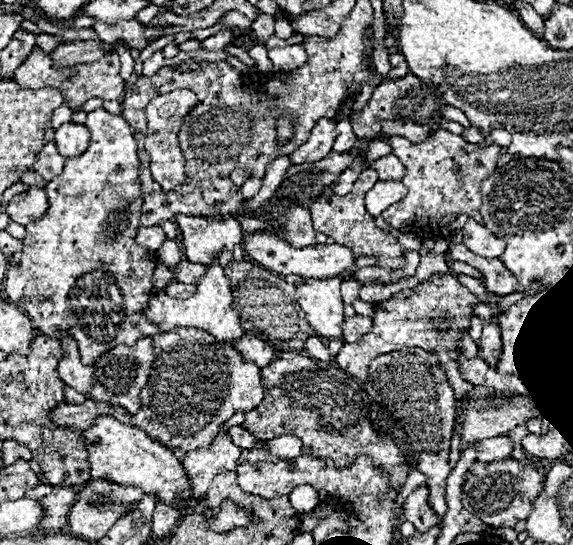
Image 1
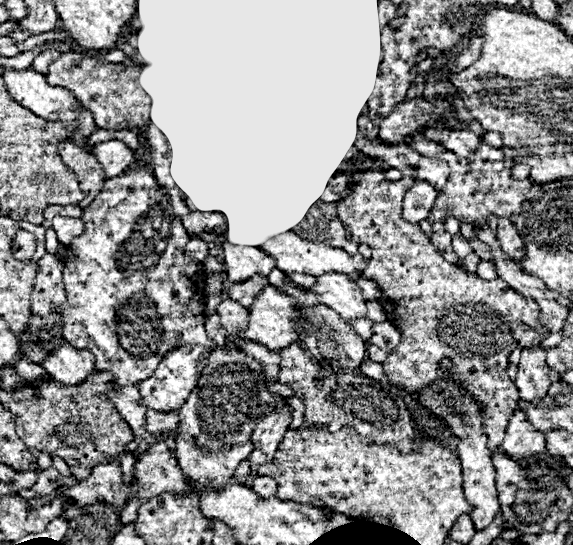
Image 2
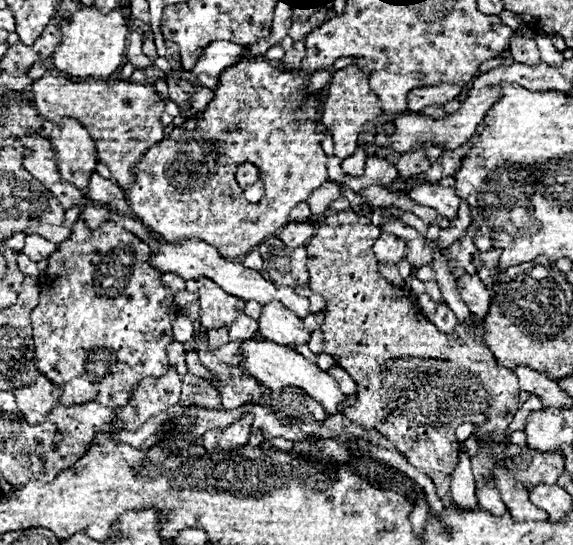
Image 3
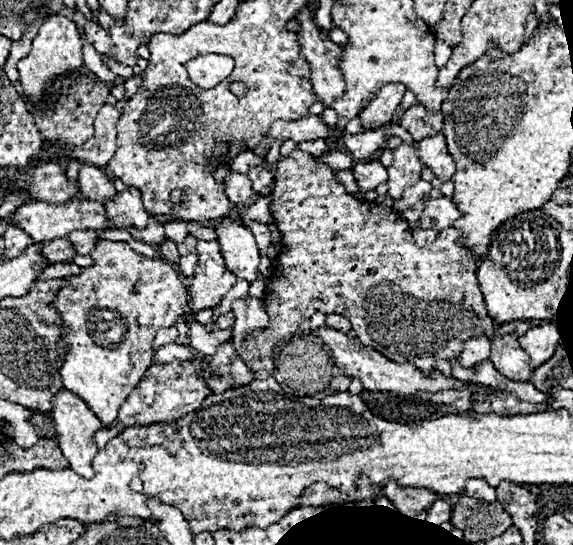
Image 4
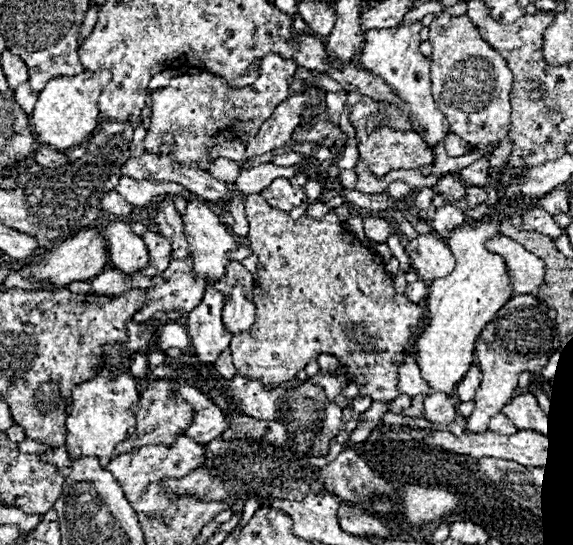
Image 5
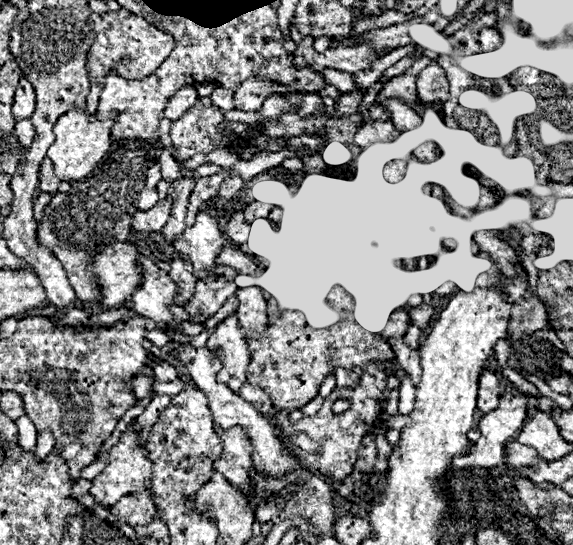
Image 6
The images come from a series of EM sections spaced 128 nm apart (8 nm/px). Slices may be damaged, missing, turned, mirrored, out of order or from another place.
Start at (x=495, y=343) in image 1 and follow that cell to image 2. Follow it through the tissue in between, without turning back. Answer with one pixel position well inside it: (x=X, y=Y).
(x=534, y=378)

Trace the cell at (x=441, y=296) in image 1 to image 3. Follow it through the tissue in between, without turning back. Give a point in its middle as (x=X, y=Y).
(x=376, y=333)

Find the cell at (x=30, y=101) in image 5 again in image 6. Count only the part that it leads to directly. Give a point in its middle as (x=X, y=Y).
(x=25, y=132)

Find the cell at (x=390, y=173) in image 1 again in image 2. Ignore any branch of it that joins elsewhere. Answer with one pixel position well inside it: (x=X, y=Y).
(x=429, y=169)

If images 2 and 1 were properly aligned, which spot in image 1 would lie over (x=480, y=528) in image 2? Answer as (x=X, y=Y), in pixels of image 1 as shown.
(x=438, y=521)

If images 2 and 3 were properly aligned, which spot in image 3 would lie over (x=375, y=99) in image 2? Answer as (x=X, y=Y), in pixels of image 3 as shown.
(x=358, y=149)

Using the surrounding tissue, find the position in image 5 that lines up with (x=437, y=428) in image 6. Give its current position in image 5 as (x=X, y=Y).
(x=419, y=407)

